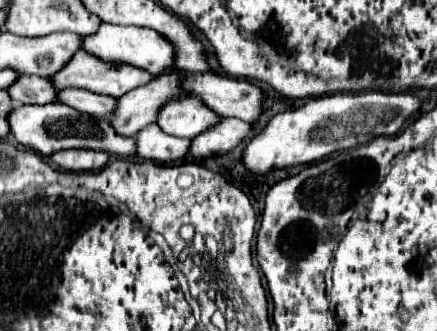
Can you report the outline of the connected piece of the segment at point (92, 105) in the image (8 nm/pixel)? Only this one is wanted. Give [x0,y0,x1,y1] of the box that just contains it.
[58,89,116,119]

